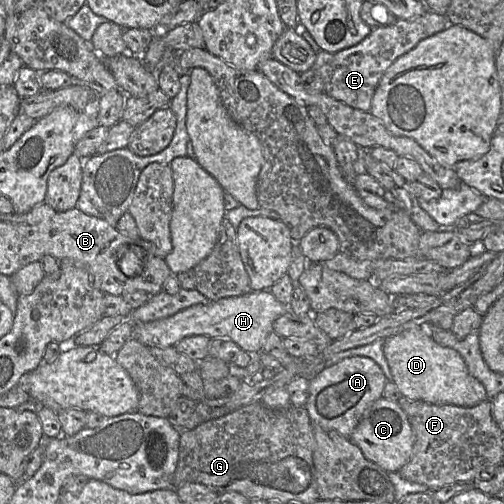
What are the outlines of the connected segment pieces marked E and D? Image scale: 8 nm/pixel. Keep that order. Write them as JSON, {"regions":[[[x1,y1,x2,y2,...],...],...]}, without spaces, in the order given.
{"regions":[[[431,10,411,19,396,18,391,24,373,28,367,37,352,47,336,53,319,51,312,69,324,82,324,93,353,108,370,112,377,85,391,64,421,40,445,30,450,25,456,24,451,23,445,15]],[[431,323,405,330,385,339,383,353,392,381,409,400,434,405,472,407,488,399,483,384,468,372,462,356,454,349,436,343,430,335]]]}

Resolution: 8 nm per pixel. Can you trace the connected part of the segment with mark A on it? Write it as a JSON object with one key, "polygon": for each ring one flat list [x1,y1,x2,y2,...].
{"polygon":[[348,357,323,369,309,380,309,397,304,405,313,424,349,438,364,412,378,399,388,380,379,365,368,357]]}

